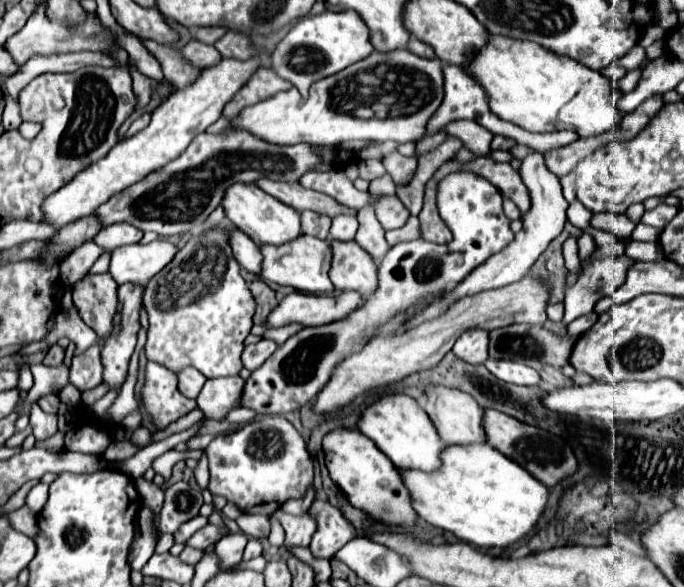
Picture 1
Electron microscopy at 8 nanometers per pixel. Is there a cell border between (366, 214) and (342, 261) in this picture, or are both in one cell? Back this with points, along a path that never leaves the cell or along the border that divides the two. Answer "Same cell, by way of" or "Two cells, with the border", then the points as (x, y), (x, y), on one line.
Two cells, with the border (354, 240), (371, 255), (374, 262), (379, 263)

